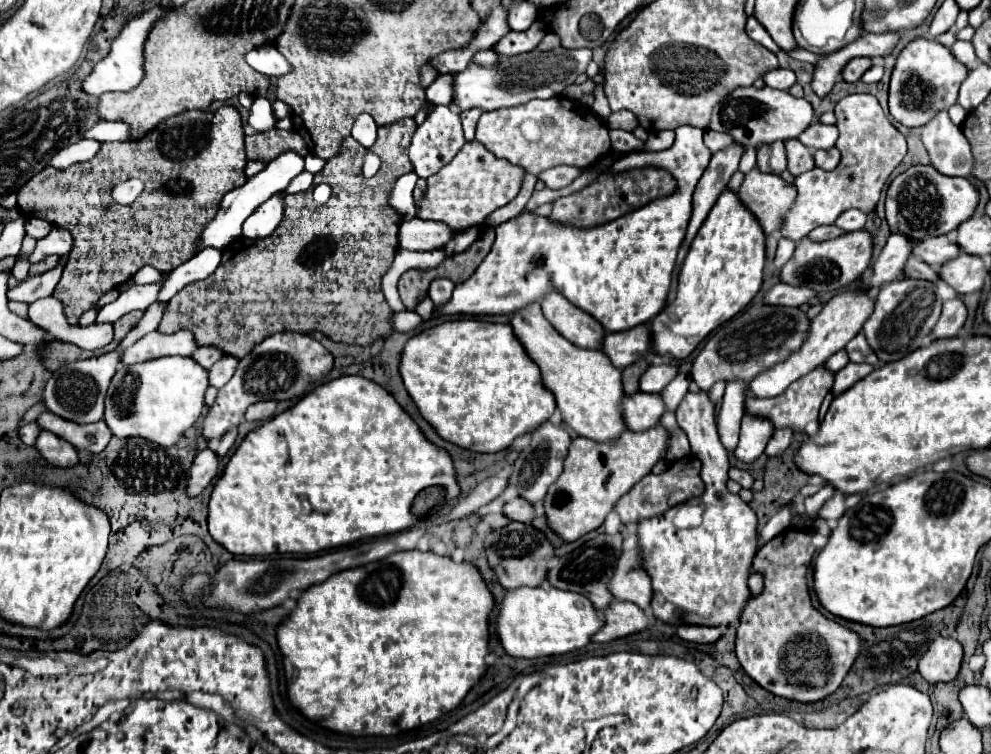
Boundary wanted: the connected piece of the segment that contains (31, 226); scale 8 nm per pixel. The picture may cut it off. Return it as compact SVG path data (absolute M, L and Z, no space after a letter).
M27 220L27 234L33 238L45 238L51 232L51 226L47 226L45 222L39 220Z

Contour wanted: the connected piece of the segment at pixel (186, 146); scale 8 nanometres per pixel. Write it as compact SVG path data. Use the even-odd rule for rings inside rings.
M221 106L217 112L187 110L163 120L141 140L105 142L87 162L77 162L65 170L45 168L19 190L17 206L25 218L47 220L53 226L69 230L73 236L73 248L69 252L67 266L53 292L53 296L61 300L71 326L77 324L79 314L97 304L101 294L129 282L143 266L149 264L159 272L169 272L191 258L199 230L203 230L203 226L215 218L215 210L219 210L223 196L233 188L243 186L247 180L243 174L247 164L243 138L245 134L241 116L233 106ZM131 176L137 176L145 182L145 192L135 200L133 206L117 206L109 200L109 190Z

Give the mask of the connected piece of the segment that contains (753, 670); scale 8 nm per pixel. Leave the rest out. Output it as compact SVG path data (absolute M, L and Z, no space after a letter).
M787 528L771 542L759 548L753 560L753 572L763 576L763 592L757 598L751 598L741 612L741 626L735 638L735 654L743 670L765 690L775 696L783 696L797 702L817 702L825 696L833 694L841 680L847 676L855 662L855 654L859 654L859 638L855 632L843 628L835 620L825 618L811 606L811 598L807 592L807 568L811 558L815 556L815 548L809 544L809 532L799 528Z

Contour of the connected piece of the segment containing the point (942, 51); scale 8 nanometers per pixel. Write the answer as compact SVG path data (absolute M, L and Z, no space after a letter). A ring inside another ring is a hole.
M917 38L909 42L897 58L889 84L889 112L903 126L923 126L935 110L947 110L957 102L957 92L967 76L967 68L939 42Z

